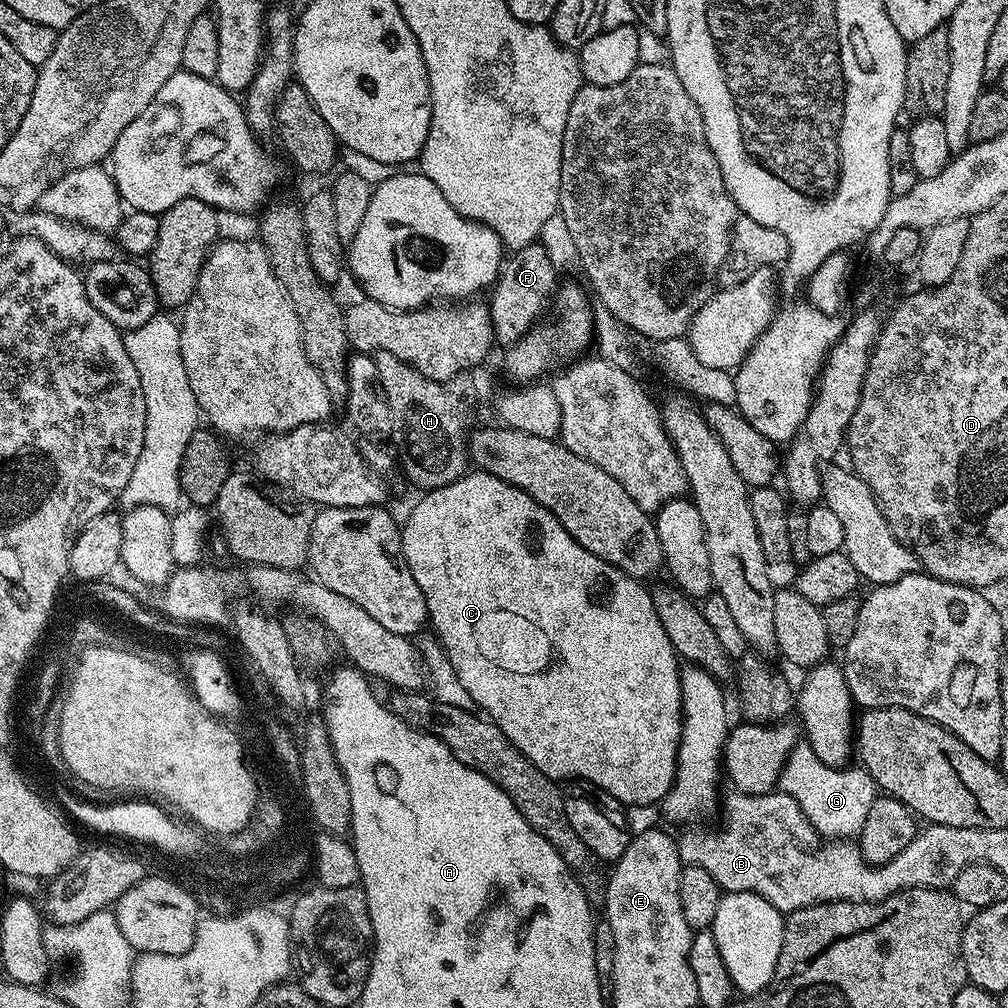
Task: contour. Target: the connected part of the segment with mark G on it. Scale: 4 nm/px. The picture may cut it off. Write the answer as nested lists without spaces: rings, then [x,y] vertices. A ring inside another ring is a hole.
[[[799,742],[793,746],[781,770],[779,791],[798,802],[821,837],[826,838],[830,832],[844,832],[848,838],[859,837],[866,822],[866,814],[870,814],[870,806],[877,798],[878,789],[872,775],[864,771],[863,767],[850,767],[831,768],[814,754],[807,742]]]

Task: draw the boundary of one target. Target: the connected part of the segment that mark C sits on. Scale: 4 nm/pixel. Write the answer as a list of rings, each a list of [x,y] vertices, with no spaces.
[[[483,470],[469,471],[446,486],[425,491],[417,499],[410,518],[403,521],[400,530],[400,550],[404,553],[404,560],[408,564],[410,574],[414,574],[414,582],[418,582],[418,586],[424,595],[424,601],[428,607],[430,628],[433,628],[431,631],[434,633],[440,647],[444,649],[444,654],[448,657],[450,666],[454,666],[454,674],[458,674],[458,682],[462,682],[463,688],[466,689],[466,694],[470,694],[473,705],[487,719],[491,720],[493,724],[497,724],[500,727],[502,734],[506,734],[506,738],[510,738],[512,745],[525,758],[530,762],[534,762],[534,766],[538,766],[538,770],[542,770],[542,774],[546,774],[551,780],[593,784],[595,788],[600,788],[606,794],[614,797],[622,806],[629,806],[631,804],[659,805],[661,803],[675,780],[676,755],[680,749],[680,725],[682,723],[682,713],[680,710],[680,669],[682,664],[676,655],[676,651],[672,648],[670,638],[666,638],[666,630],[662,630],[662,622],[658,618],[658,610],[654,610],[651,591],[641,581],[635,580],[632,576],[627,576],[622,568],[615,568],[609,564],[602,563],[590,550],[578,546],[578,542],[574,542],[574,538],[570,538],[570,534],[562,526],[562,522],[558,522],[558,518],[554,518],[554,514],[550,514],[550,510],[546,510],[546,506],[539,504],[529,492],[515,488],[513,484],[507,484],[502,478],[498,478],[494,474]]]

